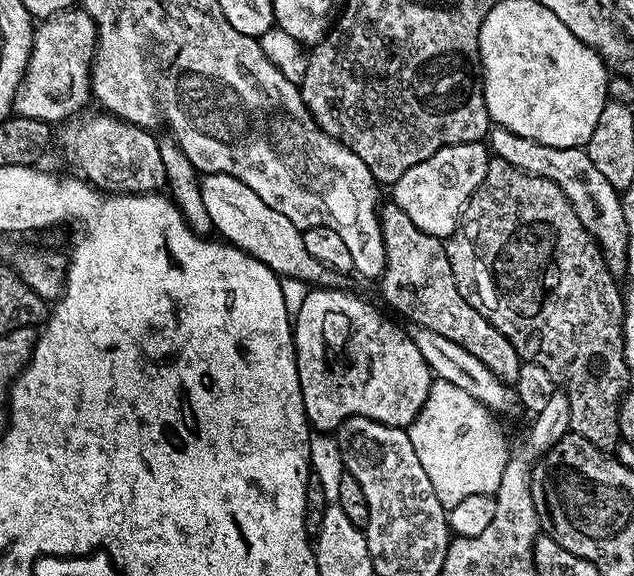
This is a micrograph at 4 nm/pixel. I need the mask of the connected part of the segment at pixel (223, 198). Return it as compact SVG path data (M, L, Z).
M205 173L200 178L200 188L202 201L209 212L213 229L223 241L237 246L238 249L244 250L250 256L254 256L254 260L266 264L278 275L297 277L298 280L311 284L316 288L336 288L341 285L341 271L332 270L326 264L314 260L314 256L310 256L310 252L306 250L304 231L296 227L287 216L282 216L282 212L270 208L270 204L266 204L266 200L262 200L262 196L258 196L258 192L254 192L254 188L242 184L242 180L238 180L229 174L210 173Z

